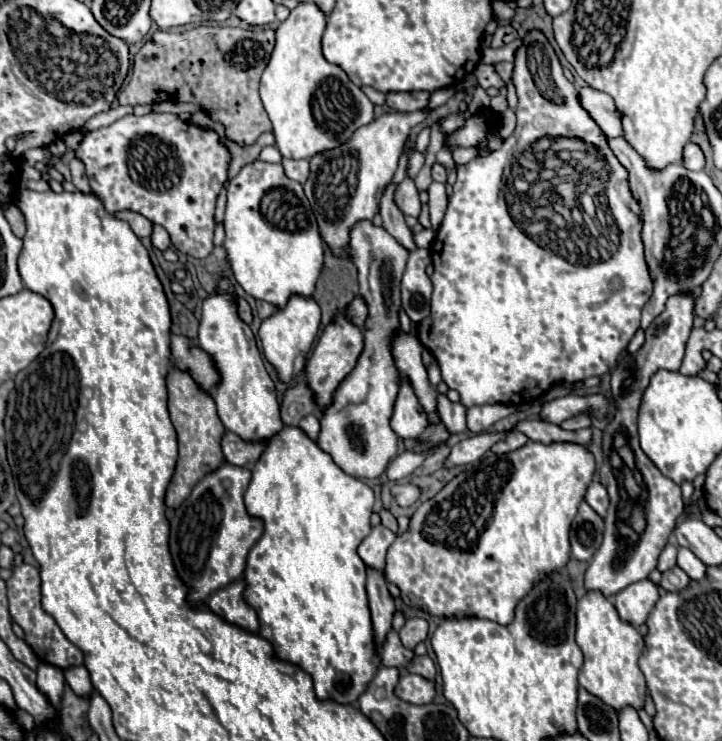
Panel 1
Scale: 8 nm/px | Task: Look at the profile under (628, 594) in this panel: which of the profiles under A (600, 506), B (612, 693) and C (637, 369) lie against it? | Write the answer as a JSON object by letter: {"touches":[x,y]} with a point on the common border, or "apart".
{"A":"apart","B":{"touches":[619,616]},"C":{"touches":[628,585]}}

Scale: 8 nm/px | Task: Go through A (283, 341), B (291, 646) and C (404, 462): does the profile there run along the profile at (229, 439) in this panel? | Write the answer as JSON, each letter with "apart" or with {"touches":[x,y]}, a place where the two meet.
{"A":"apart","B":{"touches":[260,455]},"C":"apart"}

